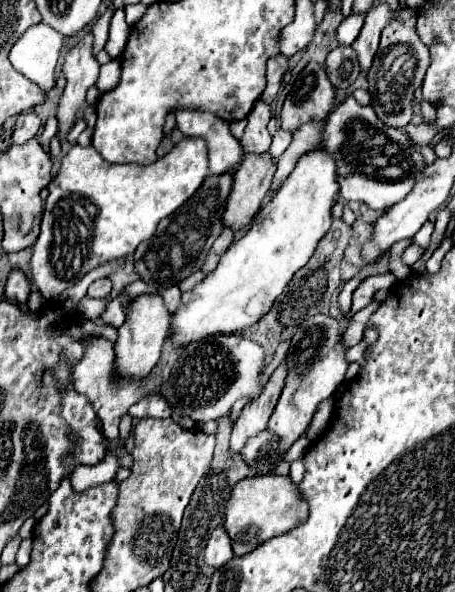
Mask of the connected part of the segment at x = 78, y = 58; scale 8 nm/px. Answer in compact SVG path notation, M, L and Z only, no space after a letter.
M91 34L85 36L65 58L63 74L67 78L67 86L57 104L57 136L65 138L75 124L77 112L85 106L85 92L89 86L97 82L99 62L91 56Z

